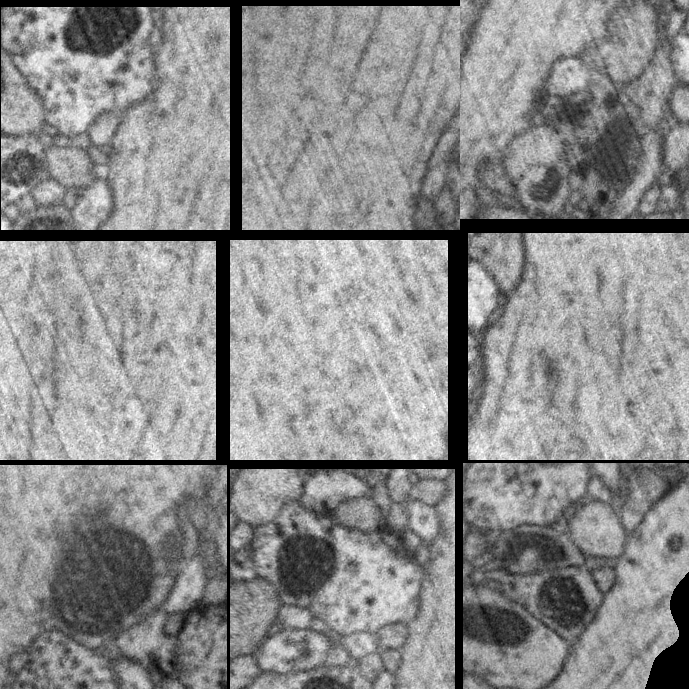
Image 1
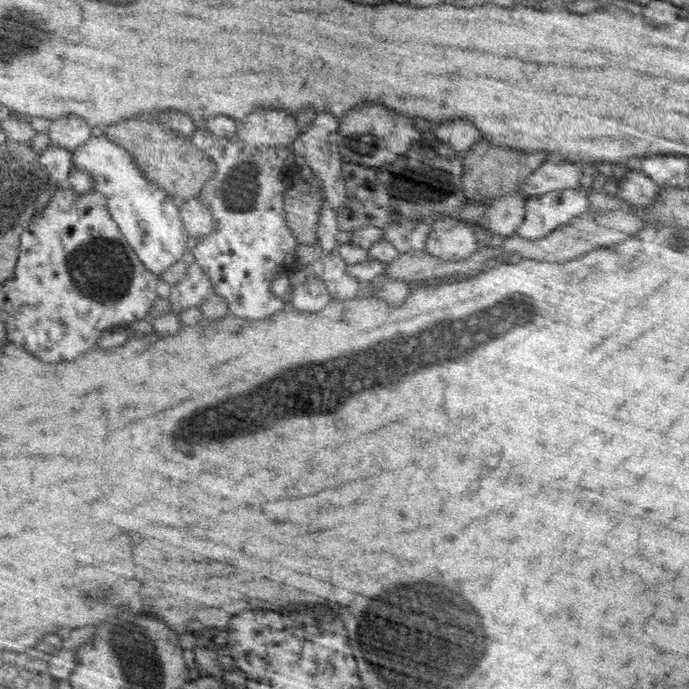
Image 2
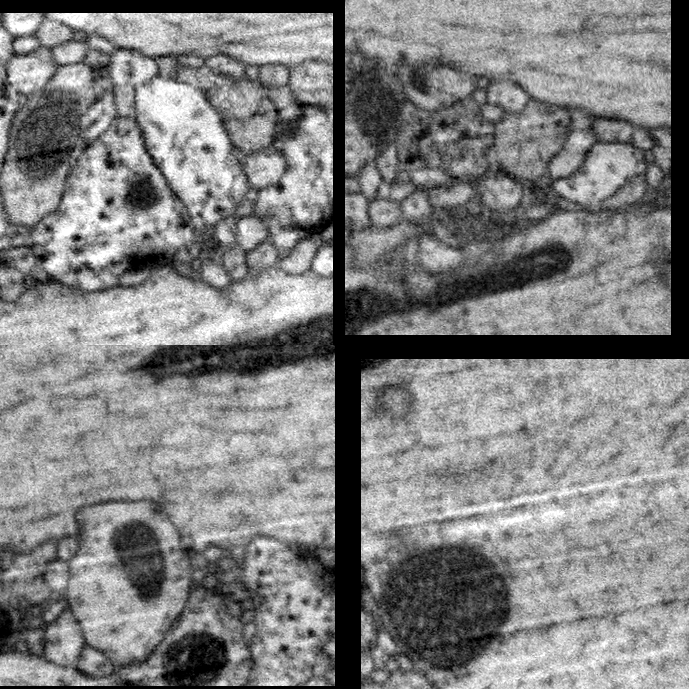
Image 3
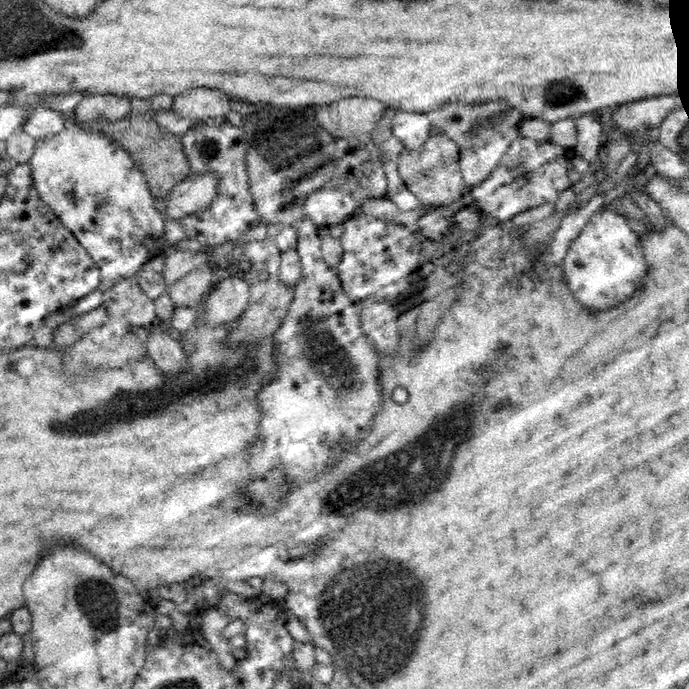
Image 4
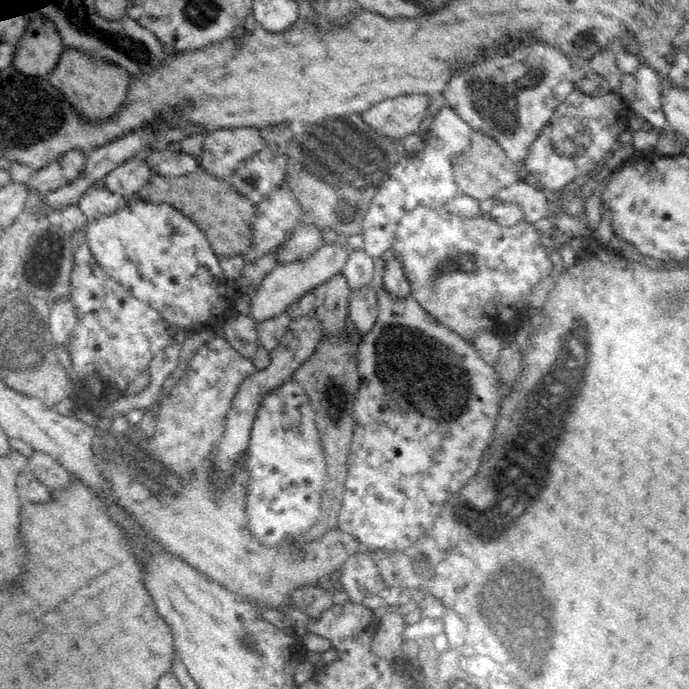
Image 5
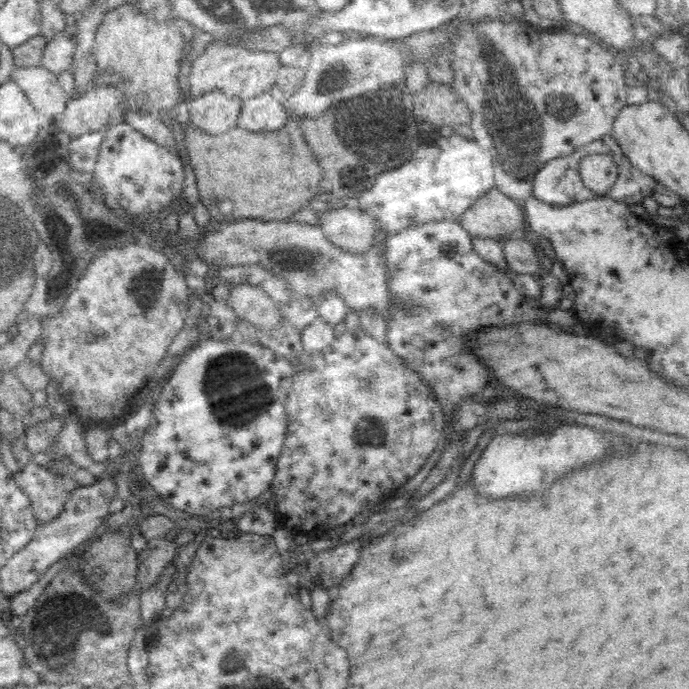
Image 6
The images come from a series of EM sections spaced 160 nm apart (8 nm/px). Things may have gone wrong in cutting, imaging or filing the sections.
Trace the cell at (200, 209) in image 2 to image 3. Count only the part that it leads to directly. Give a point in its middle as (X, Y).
(264, 168)

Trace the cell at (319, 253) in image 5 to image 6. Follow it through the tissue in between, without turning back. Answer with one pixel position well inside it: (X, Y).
(353, 230)

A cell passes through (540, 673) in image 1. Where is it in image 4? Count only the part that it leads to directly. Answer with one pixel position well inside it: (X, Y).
(90, 629)

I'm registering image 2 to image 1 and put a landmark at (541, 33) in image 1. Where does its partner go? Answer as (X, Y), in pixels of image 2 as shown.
(485, 69)

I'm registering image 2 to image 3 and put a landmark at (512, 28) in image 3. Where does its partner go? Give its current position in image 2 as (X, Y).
(456, 83)

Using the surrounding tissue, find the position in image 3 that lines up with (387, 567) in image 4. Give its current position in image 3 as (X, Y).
(455, 565)

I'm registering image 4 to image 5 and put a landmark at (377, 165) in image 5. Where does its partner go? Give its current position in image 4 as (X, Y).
(328, 157)

